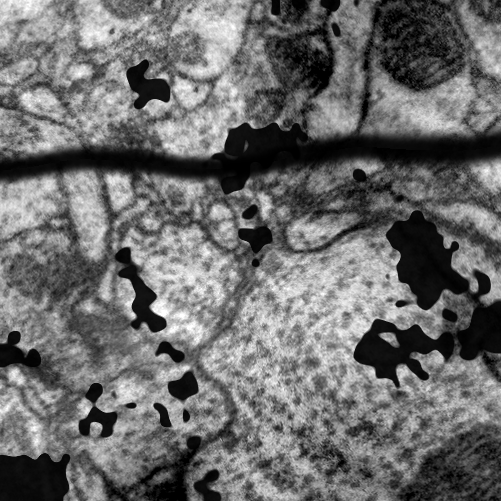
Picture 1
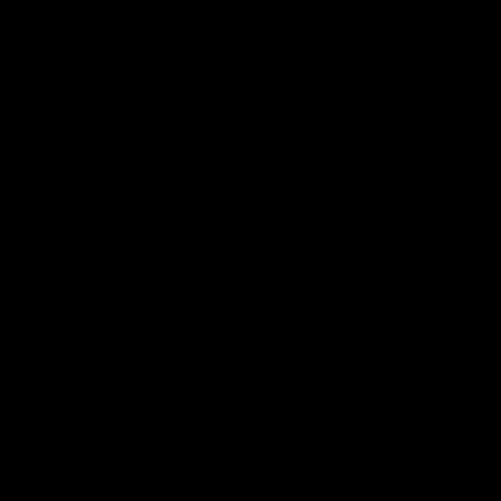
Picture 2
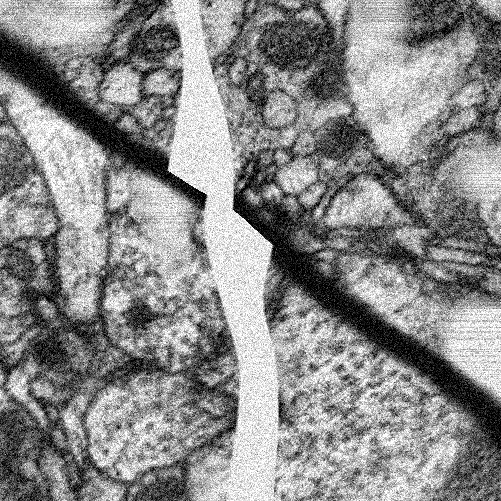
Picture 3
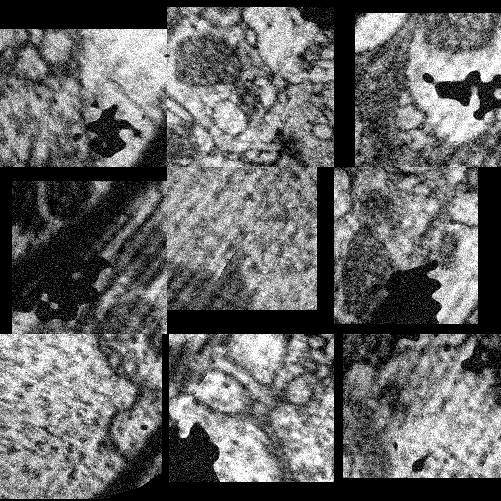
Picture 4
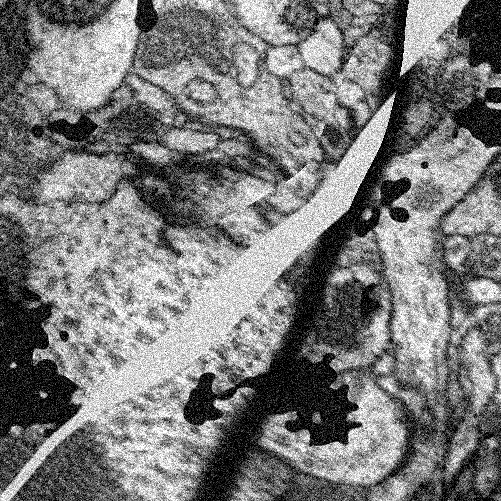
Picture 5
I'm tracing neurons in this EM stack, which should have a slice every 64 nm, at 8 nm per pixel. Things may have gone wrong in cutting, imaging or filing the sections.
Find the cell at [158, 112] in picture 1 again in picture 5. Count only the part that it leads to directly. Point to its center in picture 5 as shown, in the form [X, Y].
[322, 53]

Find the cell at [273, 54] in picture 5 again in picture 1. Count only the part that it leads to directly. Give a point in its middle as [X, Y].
[187, 94]

